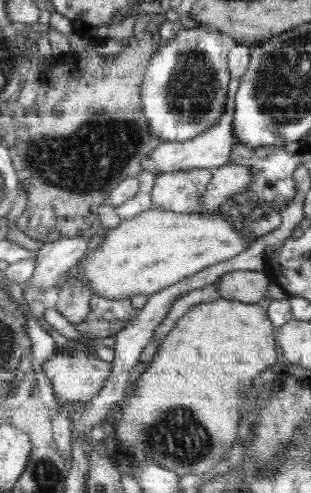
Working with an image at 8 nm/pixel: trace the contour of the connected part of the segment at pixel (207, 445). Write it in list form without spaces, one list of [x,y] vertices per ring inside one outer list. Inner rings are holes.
[[[217,299],[212,303],[205,302],[192,306],[182,318],[177,320],[173,329],[168,333],[168,336],[158,346],[155,358],[139,378],[133,396],[120,404],[121,409],[119,410],[119,414],[121,416],[118,417],[119,421],[115,424],[115,432],[117,432],[117,440],[123,444],[123,448],[127,448],[129,452],[135,452],[135,450],[137,452],[143,452],[143,456],[147,454],[153,460],[153,463],[167,471],[175,472],[179,476],[209,473],[218,463],[228,457],[232,448],[232,442],[238,436],[240,404],[243,404],[245,401],[245,392],[249,392],[253,388],[253,384],[259,383],[261,372],[265,372],[267,368],[273,369],[274,365],[277,364],[278,343],[277,338],[275,339],[273,337],[273,328],[275,326],[268,318],[268,311],[258,303],[245,304],[241,301]]]

